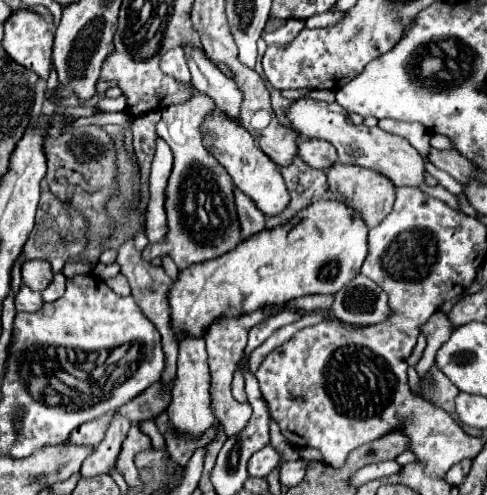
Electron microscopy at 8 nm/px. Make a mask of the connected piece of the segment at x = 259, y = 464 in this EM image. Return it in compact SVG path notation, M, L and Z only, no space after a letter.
M266 446L266 448L258 450L248 460L248 472L250 472L250 476L268 476L276 468L278 458L280 456L278 456L278 452L272 446Z

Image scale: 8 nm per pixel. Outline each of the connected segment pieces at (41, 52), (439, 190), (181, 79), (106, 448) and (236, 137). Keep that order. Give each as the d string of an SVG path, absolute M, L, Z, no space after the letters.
M14 10L12 16L4 22L4 40L2 46L8 52L8 56L12 60L16 60L18 64L22 64L28 70L34 70L38 76L42 76L44 80L48 78L50 66L52 66L52 42L54 42L54 34L48 30L46 20L30 10Z
M423 183L419 188L426 194L440 199L443 202L446 202L451 208L454 208L455 210L460 210L457 198L440 184L431 187L428 186L426 183Z
M172 48L170 52L166 52L166 54L160 58L160 70L162 70L164 74L176 78L178 84L192 86L190 72L188 72L188 66L186 66L182 48Z
M116 416L116 420L112 420L104 440L98 444L96 452L84 460L82 464L82 478L94 478L100 474L110 474L112 470L116 470L116 456L120 454L124 436L130 430L130 422L122 416Z
M214 110L212 116L204 120L204 132L206 132L204 148L208 148L208 152L228 170L234 184L244 194L248 194L266 216L276 216L288 206L290 196L276 164L268 160L268 156L256 146L256 140L252 138L252 134L246 128L242 128L238 120L232 120L224 116L220 110Z

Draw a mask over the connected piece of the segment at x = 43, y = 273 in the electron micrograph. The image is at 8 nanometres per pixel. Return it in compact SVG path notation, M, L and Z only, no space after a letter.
M30 260L22 264L22 282L34 290L42 292L52 280L52 268L46 260Z

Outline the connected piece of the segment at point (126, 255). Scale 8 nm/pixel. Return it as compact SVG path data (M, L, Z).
M128 240L124 246L120 246L118 250L118 260L120 264L120 272L128 278L128 284L132 288L132 296L136 300L136 304L142 308L144 316L158 328L158 332L162 334L162 346L164 346L164 354L166 354L166 368L164 368L164 374L161 376L162 384L170 384L170 390L174 385L176 378L176 360L178 360L178 344L174 340L174 332L170 328L170 308L168 308L168 288L172 284L172 278L166 276L164 268L156 268L152 264L148 264L146 260L142 260L140 252L136 252L132 240Z

